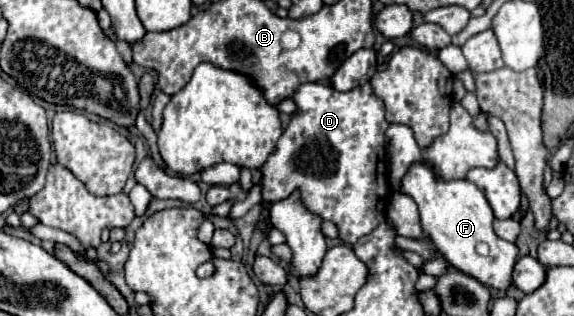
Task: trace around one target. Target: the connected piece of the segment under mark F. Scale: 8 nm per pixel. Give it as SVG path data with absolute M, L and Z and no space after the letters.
M419 161L419 163L413 163L405 177L401 179L401 185L399 185L399 193L403 195L409 195L415 203L417 203L417 209L419 209L419 219L421 219L421 229L423 229L423 235L427 235L435 249L459 271L475 277L477 281L481 281L483 285L489 285L489 287L495 287L499 291L507 291L511 287L511 275L513 275L513 265L517 261L517 247L515 243L509 243L509 241L503 241L495 235L493 231L493 209L491 205L487 203L485 195L479 191L477 185L473 185L471 181L463 179L463 181L445 181L445 179L439 179L433 171L431 165Z

